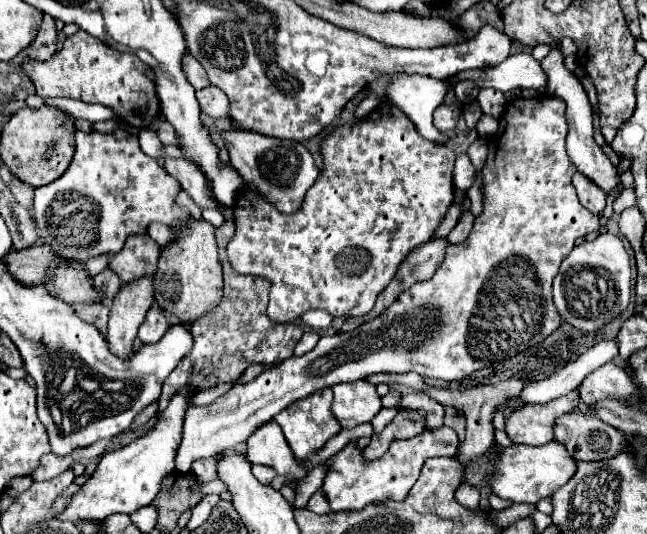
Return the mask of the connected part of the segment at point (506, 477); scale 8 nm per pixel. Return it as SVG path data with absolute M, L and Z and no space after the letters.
M549 442L545 446L493 446L487 450L489 458L489 476L485 478L493 494L523 504L537 504L543 498L549 498L555 490L567 484L577 470L575 460L567 454L565 446L559 442Z

